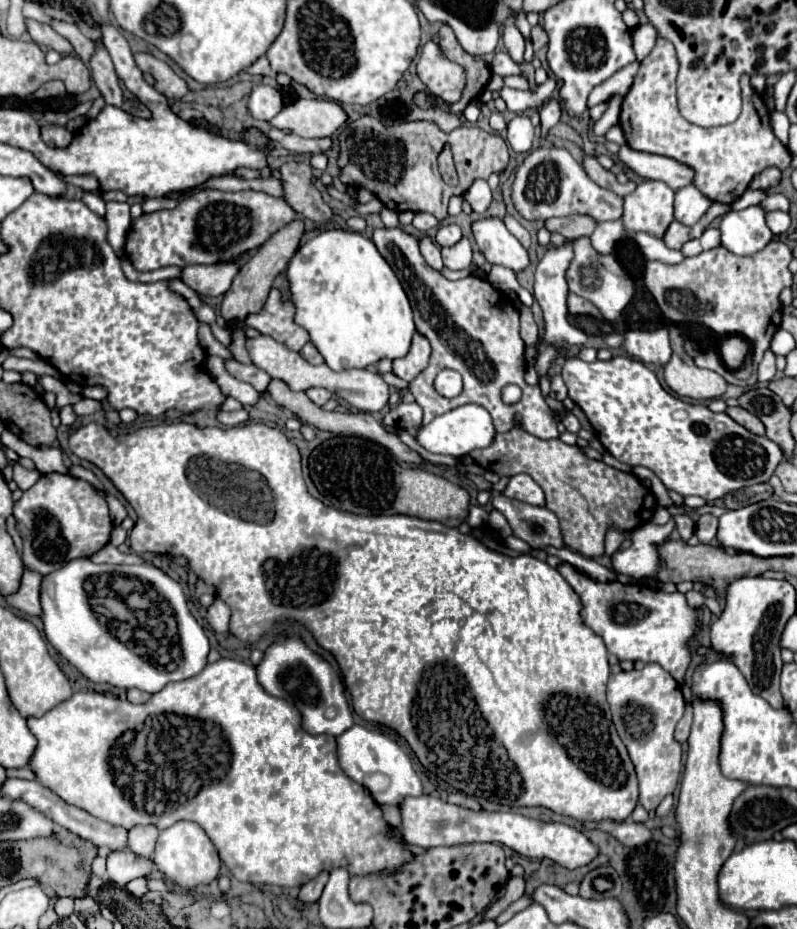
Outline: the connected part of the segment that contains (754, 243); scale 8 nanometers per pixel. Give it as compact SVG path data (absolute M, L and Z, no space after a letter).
M749 206L745 210L731 210L721 220L721 244L731 252L759 252L771 240L771 230L765 222L765 210L761 206Z

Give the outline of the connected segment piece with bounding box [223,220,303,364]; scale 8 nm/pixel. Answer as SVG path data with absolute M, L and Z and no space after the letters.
M295 220L291 222L289 226L281 228L277 234L273 234L249 260L247 260L247 266L243 266L237 274L237 278L233 280L233 286L231 290L223 296L223 306L225 306L225 322L229 326L229 332L231 332L231 344L229 344L229 352L233 354L233 358L237 362L243 362L243 364L251 364L249 360L249 352L245 348L245 340L247 340L247 334L245 334L245 328L239 326L241 322L245 322L245 318L249 314L257 314L263 310L265 306L265 300L267 300L267 294L271 290L271 284L275 280L275 276L279 272L283 272L289 264L289 260L293 258L293 252L297 252L299 248L299 240L303 236L303 222L301 220Z

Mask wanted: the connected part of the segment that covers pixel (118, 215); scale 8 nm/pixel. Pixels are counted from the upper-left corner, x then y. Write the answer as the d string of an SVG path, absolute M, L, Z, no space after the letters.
M107 202L107 216L109 224L109 244L113 246L115 254L119 258L125 256L125 236L131 228L131 216L129 216L129 204L127 202Z

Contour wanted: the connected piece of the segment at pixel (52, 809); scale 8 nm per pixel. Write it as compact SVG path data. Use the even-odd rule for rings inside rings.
M7 778L7 782L1 786L1 792L13 800L23 800L27 802L29 806L33 806L35 810L43 812L45 816L49 816L53 822L57 822L59 826L67 828L69 832L85 838L85 840L91 840L95 846L105 846L105 848L111 848L111 850L125 850L127 848L127 830L125 828L119 828L119 826L113 826L113 824L107 824L95 816L91 816L89 812L81 810L81 808L75 808L71 804L65 804L57 794L53 794L49 788L41 786L37 780L17 780L17 778Z

